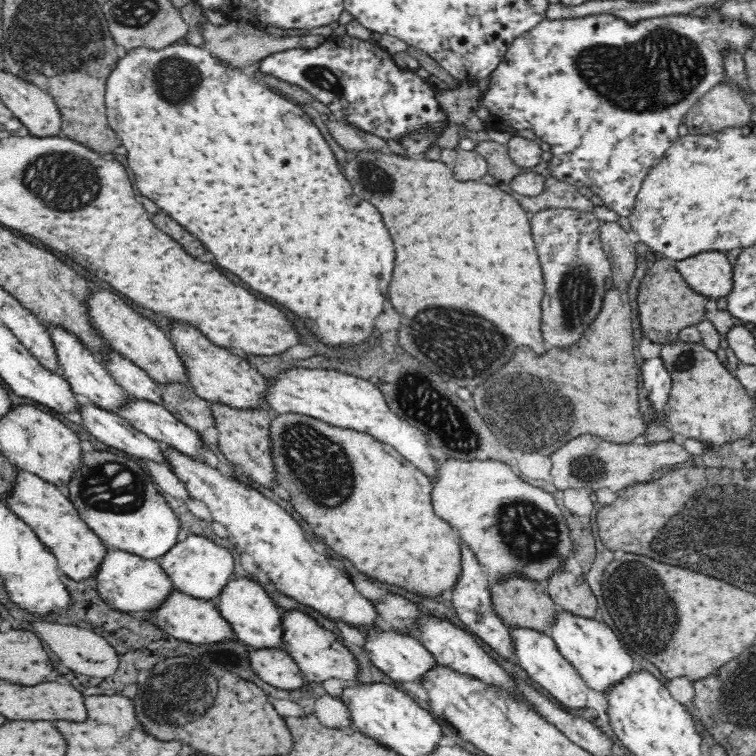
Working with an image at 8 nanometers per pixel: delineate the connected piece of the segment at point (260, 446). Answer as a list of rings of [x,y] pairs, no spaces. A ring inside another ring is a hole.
[[[220,402],[211,404],[210,409],[214,416],[214,425],[218,429],[218,446],[224,457],[234,465],[242,467],[242,472],[252,480],[264,487],[281,492],[274,471],[274,461],[272,461],[270,444],[270,422],[272,420],[267,409],[239,410]]]

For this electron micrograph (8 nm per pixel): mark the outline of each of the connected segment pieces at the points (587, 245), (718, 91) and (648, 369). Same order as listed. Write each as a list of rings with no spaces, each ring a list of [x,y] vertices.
[[[550,208],[532,214],[532,236],[546,282],[542,334],[548,347],[568,348],[576,344],[602,310],[606,280],[612,276],[612,265],[599,235],[601,223],[592,211],[570,208]]]
[[[714,86],[703,97],[700,106],[710,124],[710,132],[726,127],[743,127],[751,124],[751,108],[746,100],[730,86]]]
[[[654,357],[644,360],[642,366],[642,386],[646,390],[646,396],[654,406],[654,420],[660,420],[667,415],[668,398],[672,386],[670,373],[666,370],[662,357]]]

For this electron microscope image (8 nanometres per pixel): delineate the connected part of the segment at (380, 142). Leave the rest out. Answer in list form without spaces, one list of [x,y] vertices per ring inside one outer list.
[[[330,118],[325,122],[333,138],[346,151],[388,151],[386,139]]]

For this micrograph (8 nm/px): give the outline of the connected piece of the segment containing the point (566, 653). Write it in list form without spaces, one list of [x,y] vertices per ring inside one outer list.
[[[562,608],[556,610],[549,635],[554,639],[561,655],[572,663],[583,681],[594,690],[605,690],[628,676],[635,668],[628,650],[620,645],[620,639],[609,624],[588,617],[580,617]]]

